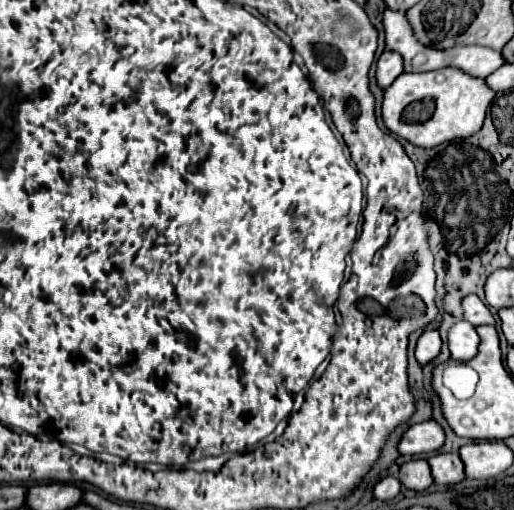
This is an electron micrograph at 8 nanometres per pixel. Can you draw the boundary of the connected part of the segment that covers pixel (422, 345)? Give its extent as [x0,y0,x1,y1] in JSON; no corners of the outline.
[415,330,443,366]

